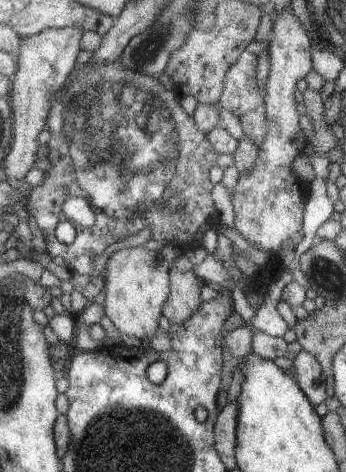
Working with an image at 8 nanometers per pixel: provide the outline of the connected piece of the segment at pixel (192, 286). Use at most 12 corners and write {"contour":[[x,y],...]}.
{"contour":[[185,254],[169,266],[162,315],[183,324],[202,302]]}

